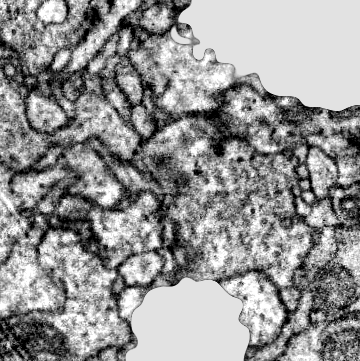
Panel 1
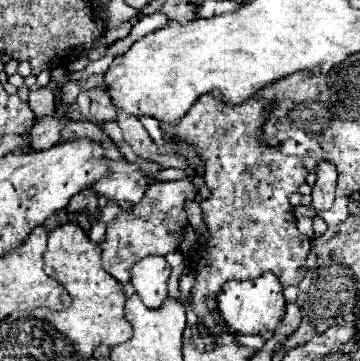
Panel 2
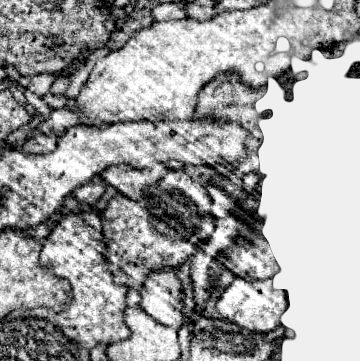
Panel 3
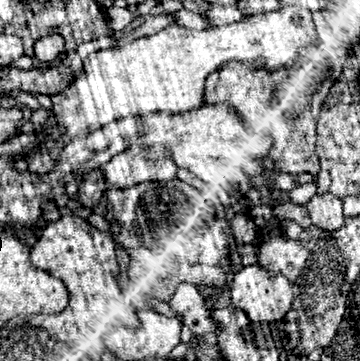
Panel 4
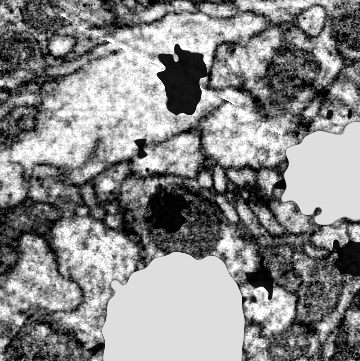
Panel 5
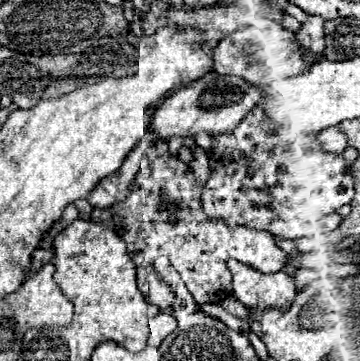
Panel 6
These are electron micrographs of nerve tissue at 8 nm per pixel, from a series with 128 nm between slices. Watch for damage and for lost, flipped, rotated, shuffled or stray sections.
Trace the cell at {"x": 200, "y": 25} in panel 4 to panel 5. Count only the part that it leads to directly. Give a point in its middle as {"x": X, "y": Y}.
{"x": 217, "y": 10}

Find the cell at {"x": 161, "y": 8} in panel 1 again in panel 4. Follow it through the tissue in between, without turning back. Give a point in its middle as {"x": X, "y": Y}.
{"x": 218, "y": 15}

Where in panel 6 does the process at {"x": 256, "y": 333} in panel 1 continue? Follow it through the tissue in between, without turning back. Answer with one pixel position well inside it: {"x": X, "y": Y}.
{"x": 277, "y": 291}

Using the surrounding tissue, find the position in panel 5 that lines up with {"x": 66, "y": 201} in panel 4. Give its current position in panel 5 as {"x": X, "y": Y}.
{"x": 81, "y": 200}

